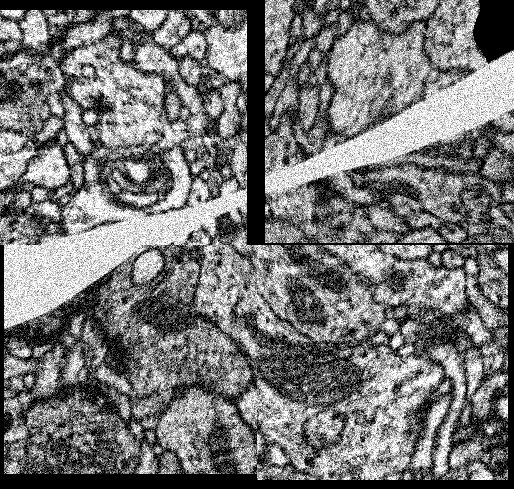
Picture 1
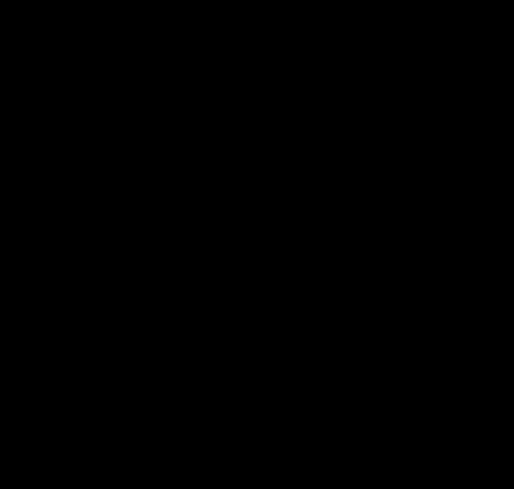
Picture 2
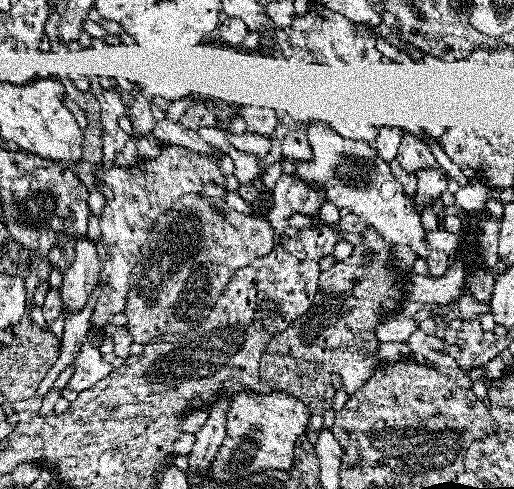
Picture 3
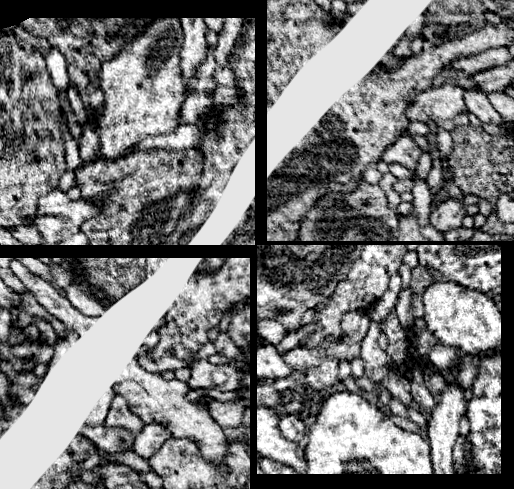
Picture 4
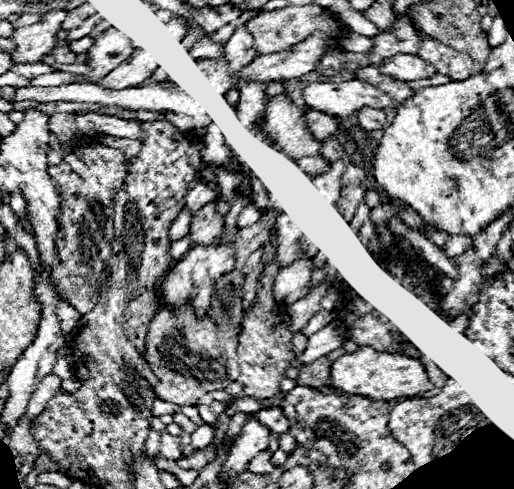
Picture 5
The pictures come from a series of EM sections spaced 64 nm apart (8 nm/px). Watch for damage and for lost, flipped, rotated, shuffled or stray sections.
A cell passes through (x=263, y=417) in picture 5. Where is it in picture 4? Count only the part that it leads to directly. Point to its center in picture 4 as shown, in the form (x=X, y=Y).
(x=454, y=236)

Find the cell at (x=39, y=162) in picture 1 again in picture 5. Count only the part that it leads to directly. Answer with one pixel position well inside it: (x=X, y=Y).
(x=136, y=70)

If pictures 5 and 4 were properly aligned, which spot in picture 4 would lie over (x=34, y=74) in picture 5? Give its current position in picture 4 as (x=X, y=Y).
(x=6, y=287)

